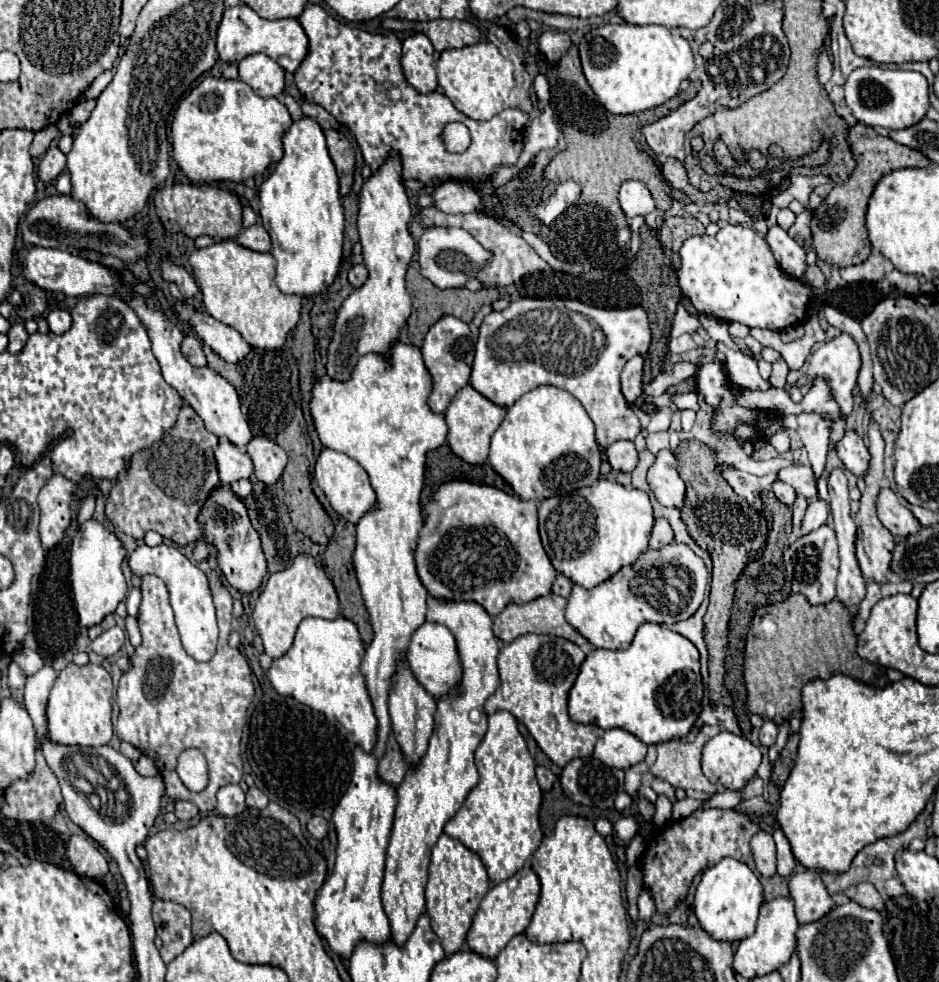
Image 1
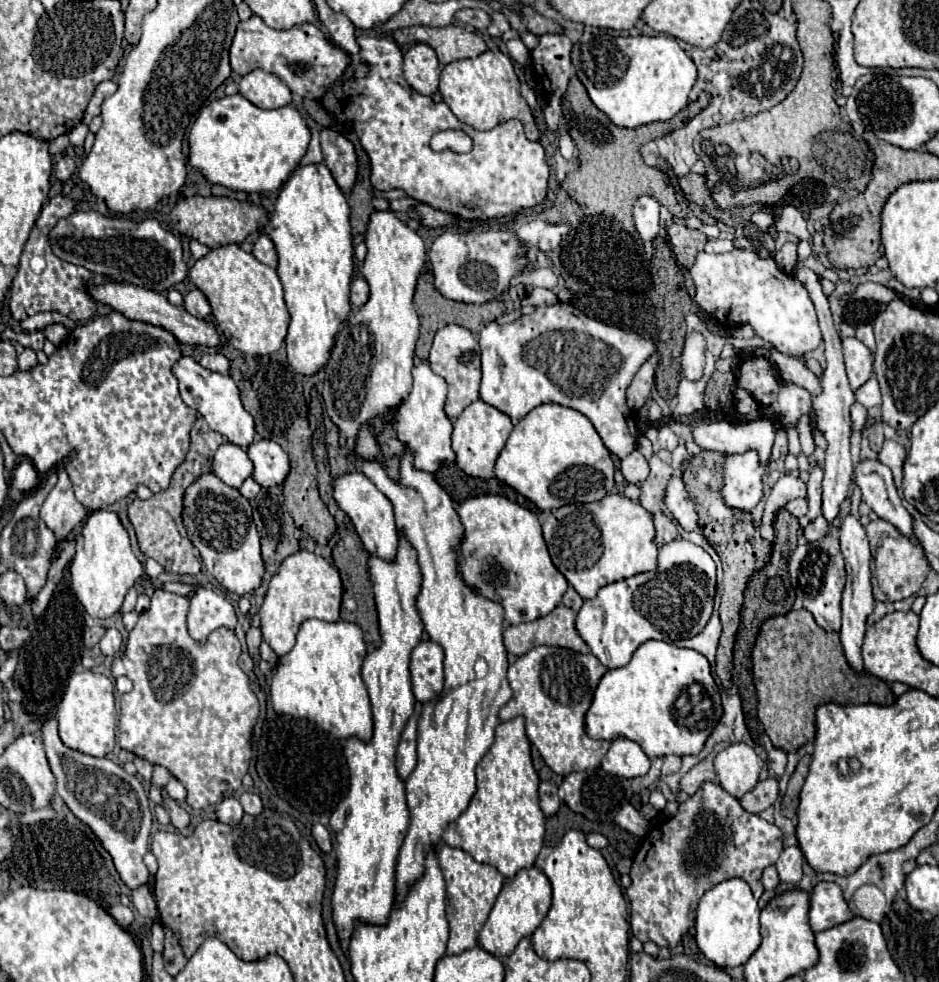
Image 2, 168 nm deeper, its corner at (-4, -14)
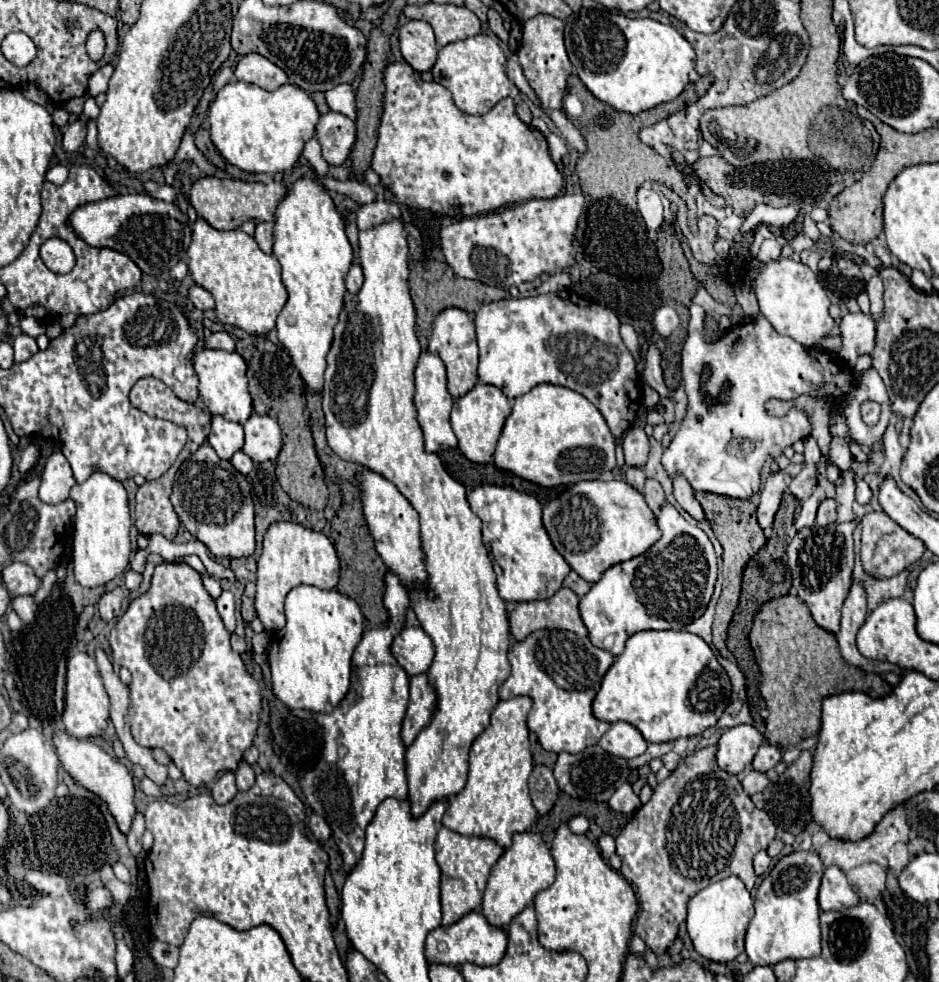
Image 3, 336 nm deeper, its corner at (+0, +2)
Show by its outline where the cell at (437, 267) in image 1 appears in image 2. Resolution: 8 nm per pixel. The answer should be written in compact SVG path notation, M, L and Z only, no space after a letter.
M540 220L526 222L520 226L518 232L514 230L488 230L488 232L468 232L460 234L454 230L446 230L440 234L430 252L430 264L432 264L432 274L434 274L434 288L450 300L456 302L472 302L472 304L482 304L494 298L500 298L510 282L510 278L516 272L522 272L528 268L526 254L520 250L520 240L526 240L534 244L540 250L552 250L554 246L560 244L560 240L568 234L568 226L548 226Z

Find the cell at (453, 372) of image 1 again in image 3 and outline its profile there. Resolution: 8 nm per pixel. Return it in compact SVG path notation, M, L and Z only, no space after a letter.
M446 308L442 310L432 326L432 334L428 340L428 352L440 356L446 364L446 372L448 372L448 392L454 398L464 396L466 392L470 392L476 382L478 382L478 346L476 346L476 328L474 328L474 320L472 316L468 316L464 310L460 308Z

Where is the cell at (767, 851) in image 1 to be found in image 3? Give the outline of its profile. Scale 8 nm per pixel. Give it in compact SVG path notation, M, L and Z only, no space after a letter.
M760 850L756 856L754 856L754 872L758 874L758 876L762 876L762 874L766 874L768 870L770 870L770 856L766 854L766 850Z

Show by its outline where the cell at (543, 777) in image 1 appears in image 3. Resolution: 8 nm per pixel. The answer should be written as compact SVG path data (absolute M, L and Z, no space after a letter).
M534 766L530 774L530 798L538 812L538 816L544 816L556 802L558 786L552 776L552 770L546 766Z

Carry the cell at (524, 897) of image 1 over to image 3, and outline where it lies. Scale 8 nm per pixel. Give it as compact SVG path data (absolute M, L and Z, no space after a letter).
M520 832L512 836L512 846L504 850L500 860L494 864L492 874L486 884L486 892L482 898L482 914L490 924L506 928L510 920L520 914L526 906L534 902L534 896L548 888L556 878L556 868L552 864L552 854L544 840L534 832Z

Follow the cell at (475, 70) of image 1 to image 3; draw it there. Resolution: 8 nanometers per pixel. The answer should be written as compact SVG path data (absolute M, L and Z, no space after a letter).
M476 34L466 40L458 40L452 44L446 44L438 52L438 60L432 68L434 80L448 88L452 92L454 104L466 112L466 114L486 114L496 102L502 98L512 98L518 106L518 118L526 124L530 124L532 114L528 104L520 98L520 90L514 86L514 82L506 74L507 49L503 48L496 38L486 34Z

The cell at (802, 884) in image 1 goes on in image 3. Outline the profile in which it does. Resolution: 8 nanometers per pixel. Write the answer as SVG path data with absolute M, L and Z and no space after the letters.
M830 866L824 870L822 886L820 886L820 908L822 910L844 910L852 908L860 902L860 896L854 892L850 882L846 880L846 874Z

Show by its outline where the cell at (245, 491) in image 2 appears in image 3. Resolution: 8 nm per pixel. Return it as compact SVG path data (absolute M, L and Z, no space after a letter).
M240 450L230 458L230 462L232 462L232 466L234 466L240 474L244 474L244 476L252 470L252 460L250 460L244 452L240 452Z

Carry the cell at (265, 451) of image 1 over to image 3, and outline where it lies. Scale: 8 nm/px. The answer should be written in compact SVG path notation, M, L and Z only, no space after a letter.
M252 414L244 422L244 434L246 434L246 440L242 446L244 454L248 454L254 462L276 460L282 448L282 434L274 418Z

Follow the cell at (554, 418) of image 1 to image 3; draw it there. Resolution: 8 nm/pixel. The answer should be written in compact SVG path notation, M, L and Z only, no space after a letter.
M538 384L528 394L514 400L512 414L504 424L494 452L494 462L502 470L550 488L598 480L606 472L612 472L616 468L614 448L616 440L592 402L570 388Z

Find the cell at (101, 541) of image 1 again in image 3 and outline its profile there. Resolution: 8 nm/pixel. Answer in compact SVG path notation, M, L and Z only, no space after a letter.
M94 470L84 482L70 488L70 498L76 502L74 516L74 576L86 586L94 588L110 582L114 576L124 572L130 562L130 514L128 494L120 480L108 476L102 470Z

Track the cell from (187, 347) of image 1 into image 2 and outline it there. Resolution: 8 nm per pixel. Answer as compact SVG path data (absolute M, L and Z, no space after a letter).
M210 352L210 354L204 354L202 360L200 360L200 366L212 370L212 372L218 372L218 374L228 374L228 368L230 368L230 362L224 354L220 352Z

